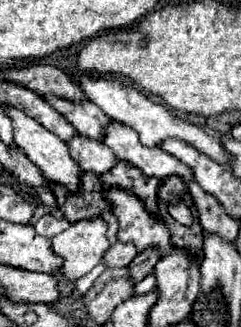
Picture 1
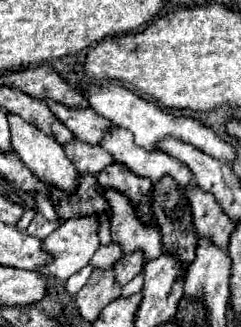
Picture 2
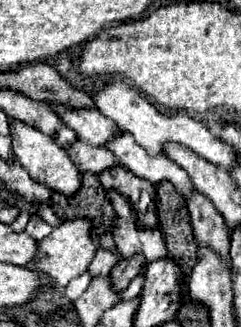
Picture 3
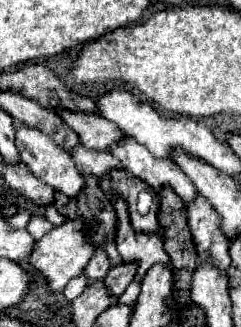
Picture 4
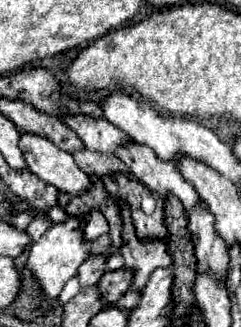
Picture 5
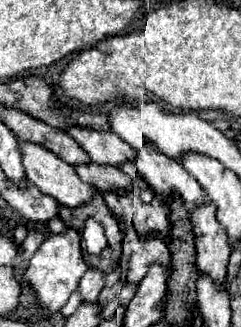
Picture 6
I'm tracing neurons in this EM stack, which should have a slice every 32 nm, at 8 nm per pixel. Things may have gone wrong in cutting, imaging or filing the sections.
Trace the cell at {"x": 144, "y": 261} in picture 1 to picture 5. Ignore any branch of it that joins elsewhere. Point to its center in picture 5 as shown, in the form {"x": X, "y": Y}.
{"x": 114, "y": 285}

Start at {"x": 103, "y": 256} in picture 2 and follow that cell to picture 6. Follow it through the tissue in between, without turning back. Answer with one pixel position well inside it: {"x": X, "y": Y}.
{"x": 90, "y": 286}

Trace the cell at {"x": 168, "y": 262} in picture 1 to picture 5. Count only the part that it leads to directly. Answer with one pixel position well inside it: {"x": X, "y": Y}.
{"x": 152, "y": 317}

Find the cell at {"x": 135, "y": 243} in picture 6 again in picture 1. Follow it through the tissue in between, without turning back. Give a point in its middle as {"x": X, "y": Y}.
{"x": 136, "y": 227}

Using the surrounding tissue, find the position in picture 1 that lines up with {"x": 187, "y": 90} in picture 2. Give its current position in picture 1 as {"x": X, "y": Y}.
{"x": 194, "y": 94}

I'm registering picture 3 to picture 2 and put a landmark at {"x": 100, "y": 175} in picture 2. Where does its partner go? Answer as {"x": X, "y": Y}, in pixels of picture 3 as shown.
{"x": 101, "y": 174}

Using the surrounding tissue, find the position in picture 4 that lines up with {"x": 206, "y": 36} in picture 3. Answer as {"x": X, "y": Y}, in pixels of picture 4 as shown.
{"x": 209, "y": 37}

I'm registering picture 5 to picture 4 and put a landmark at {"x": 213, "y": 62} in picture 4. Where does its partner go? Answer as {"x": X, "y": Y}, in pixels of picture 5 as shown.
{"x": 212, "y": 59}

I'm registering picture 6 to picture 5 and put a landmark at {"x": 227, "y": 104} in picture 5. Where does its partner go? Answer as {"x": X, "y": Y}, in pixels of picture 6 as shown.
{"x": 224, "y": 97}

